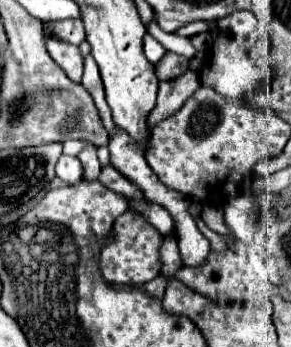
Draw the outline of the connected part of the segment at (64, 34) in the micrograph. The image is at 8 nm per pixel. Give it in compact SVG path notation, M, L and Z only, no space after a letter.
M65 19L65 21L45 21L43 23L43 37L59 37L65 43L77 45L85 39L85 29L81 19Z

